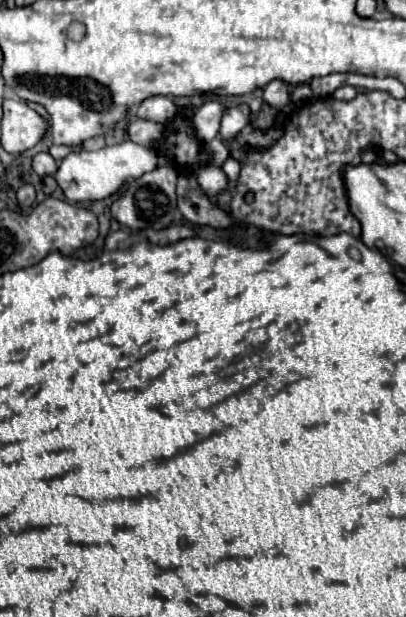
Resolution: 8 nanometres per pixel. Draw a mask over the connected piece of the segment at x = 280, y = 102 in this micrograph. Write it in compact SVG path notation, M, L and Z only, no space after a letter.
M272 81L264 87L264 101L282 113L290 113L292 109L296 109L296 105L290 99L288 85L282 81Z

